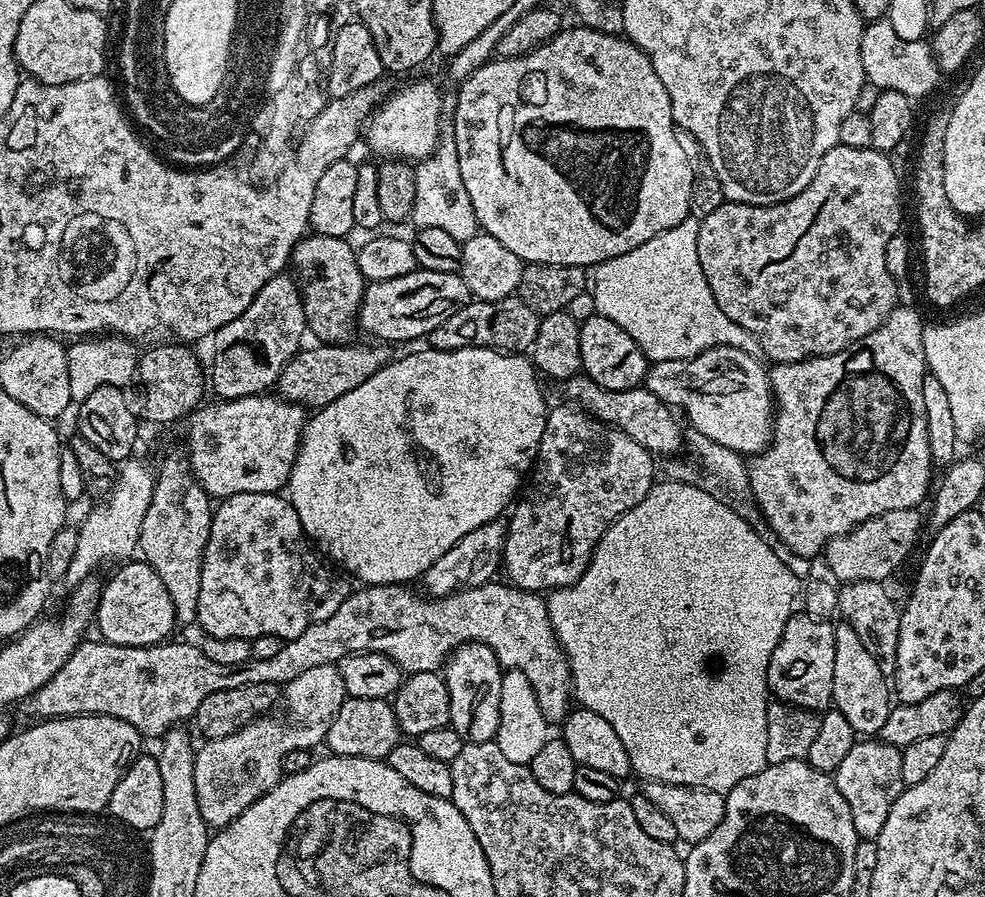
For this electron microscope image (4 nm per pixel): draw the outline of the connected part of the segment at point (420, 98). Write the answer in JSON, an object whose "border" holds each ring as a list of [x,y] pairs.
{"border":[[[418,80],[416,82],[410,82],[404,85],[402,88],[398,89],[396,92],[392,91],[373,109],[372,115],[369,116],[368,123],[364,128],[364,140],[368,142],[369,146],[378,154],[382,154],[381,157],[384,158],[395,158],[403,159],[408,162],[419,162],[426,159],[432,153],[436,151],[436,146],[439,143],[439,138],[442,134],[442,129],[440,129],[440,108],[442,106],[442,100],[440,98],[440,92],[437,86],[430,80]]]}

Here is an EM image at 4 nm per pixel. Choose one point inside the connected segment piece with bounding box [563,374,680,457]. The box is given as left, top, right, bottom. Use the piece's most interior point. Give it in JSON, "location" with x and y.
{"location":[638,412]}

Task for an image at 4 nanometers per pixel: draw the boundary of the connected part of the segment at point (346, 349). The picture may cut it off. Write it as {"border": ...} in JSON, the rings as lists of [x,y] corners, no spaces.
{"border":[[[372,342],[369,348],[354,344],[351,346],[316,346],[320,348],[305,347],[297,352],[290,365],[292,380],[283,381],[284,388],[288,391],[285,392],[287,399],[299,404],[305,410],[324,408],[336,398],[341,398],[350,390],[354,390],[356,386],[361,386],[362,382],[389,364],[390,355],[384,349],[387,347],[376,342]]]}

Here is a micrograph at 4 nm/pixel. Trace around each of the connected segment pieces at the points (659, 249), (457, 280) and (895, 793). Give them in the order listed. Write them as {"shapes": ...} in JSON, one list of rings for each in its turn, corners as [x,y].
{"shapes":[[[[692,216],[686,217],[681,224],[650,238],[650,242],[642,242],[642,246],[634,246],[626,254],[618,254],[609,260],[595,265],[590,276],[590,293],[599,315],[610,318],[644,351],[649,361],[657,360],[692,360],[708,348],[730,346],[742,350],[754,357],[761,355],[759,340],[750,330],[738,326],[722,310],[718,310],[718,302],[714,302],[714,294],[706,282],[706,274],[702,274],[702,266],[698,262],[696,249],[696,230],[698,221]]],[[[420,268],[401,277],[386,278],[385,281],[371,281],[365,287],[364,296],[360,299],[358,324],[361,329],[365,328],[372,338],[380,342],[416,340],[419,336],[421,339],[427,332],[434,330],[434,326],[443,322],[445,316],[462,310],[462,306],[466,306],[471,299],[473,299],[472,292],[466,286],[463,276],[455,272],[435,272]]],[[[879,738],[857,739],[856,744],[850,746],[850,754],[846,754],[842,766],[838,766],[834,779],[838,794],[842,794],[846,806],[850,806],[850,818],[854,818],[857,837],[875,840],[882,826],[886,826],[890,806],[898,802],[906,787],[902,782],[902,751]]]]}

